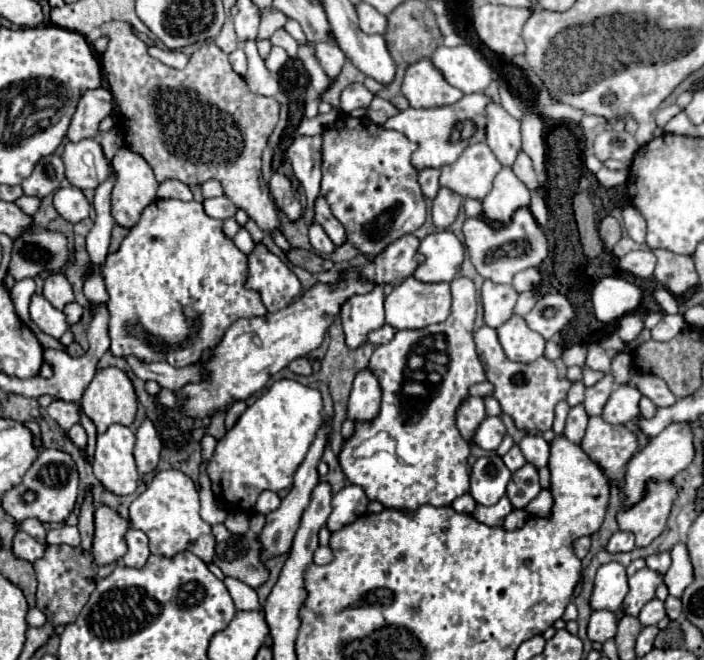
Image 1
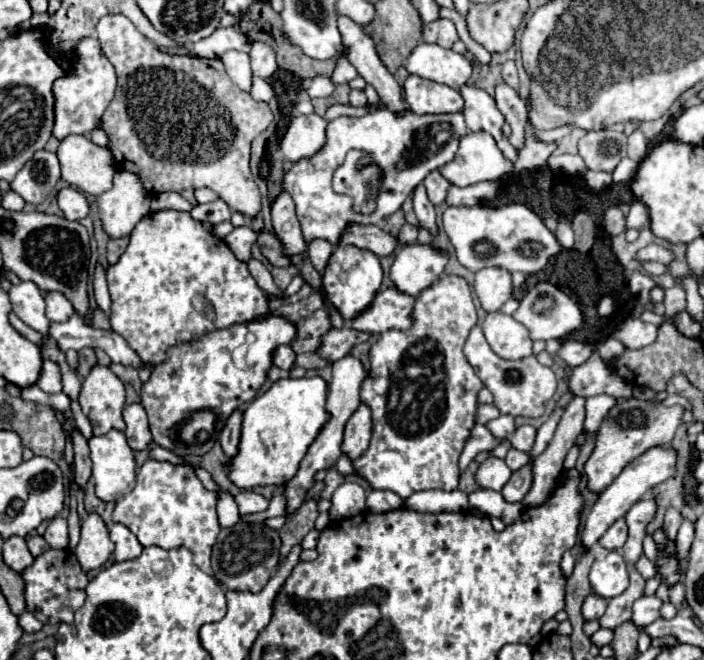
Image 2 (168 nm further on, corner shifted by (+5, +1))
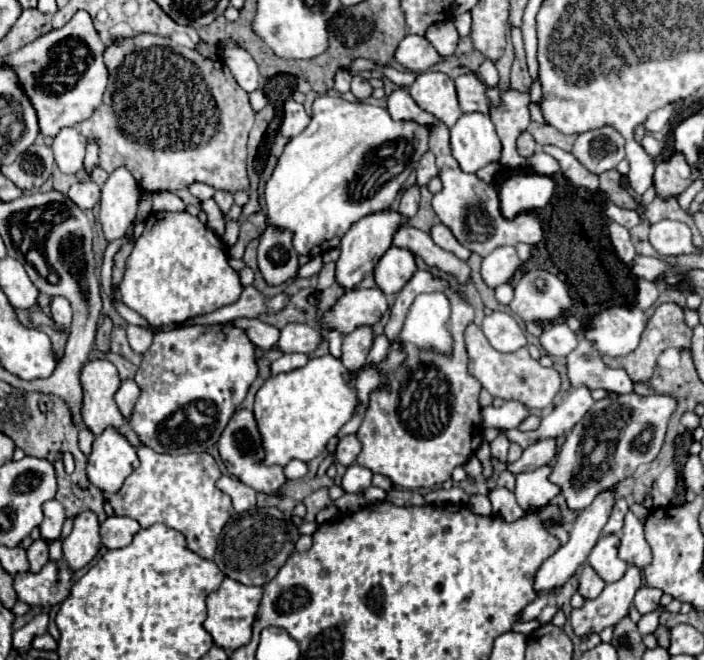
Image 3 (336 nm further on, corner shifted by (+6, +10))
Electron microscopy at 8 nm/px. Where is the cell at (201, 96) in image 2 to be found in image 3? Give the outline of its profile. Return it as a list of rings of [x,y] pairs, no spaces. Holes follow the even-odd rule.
[[[147,32],[105,46],[103,58],[109,70],[107,92],[93,116],[79,124],[79,132],[87,140],[97,138],[99,164],[103,170],[113,172],[117,166],[125,166],[147,192],[175,192],[195,182],[231,194],[239,190],[249,192],[245,160],[247,136],[255,122],[255,110],[249,104],[247,92],[235,82],[221,60],[203,58],[197,50]]]

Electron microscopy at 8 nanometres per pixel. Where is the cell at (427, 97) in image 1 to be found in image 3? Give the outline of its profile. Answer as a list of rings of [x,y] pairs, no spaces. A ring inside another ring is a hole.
[[[421,72],[409,86],[411,98],[449,128],[463,114],[457,102],[453,80],[443,72]]]

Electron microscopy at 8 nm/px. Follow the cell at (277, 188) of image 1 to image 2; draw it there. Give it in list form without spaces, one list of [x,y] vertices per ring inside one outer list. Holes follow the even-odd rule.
[[[280,193],[278,199],[272,203],[272,227],[282,243],[282,253],[288,259],[306,251],[306,243],[300,233],[300,223],[294,211],[294,201],[288,197],[288,193]]]

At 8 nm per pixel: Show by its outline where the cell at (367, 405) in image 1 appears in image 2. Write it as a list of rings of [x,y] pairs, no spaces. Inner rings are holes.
[[[362,403],[360,409],[348,419],[344,427],[344,439],[342,439],[342,453],[354,461],[356,457],[362,457],[368,449],[372,435],[372,415],[370,409]]]

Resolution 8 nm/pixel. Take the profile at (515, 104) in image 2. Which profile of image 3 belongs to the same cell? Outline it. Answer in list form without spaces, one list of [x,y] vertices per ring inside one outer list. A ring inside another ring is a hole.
[[[485,60],[485,62],[481,64],[479,72],[481,72],[481,78],[483,78],[483,82],[485,82],[489,88],[493,88],[493,86],[499,86],[499,70],[495,68],[495,64],[493,64],[491,60]]]

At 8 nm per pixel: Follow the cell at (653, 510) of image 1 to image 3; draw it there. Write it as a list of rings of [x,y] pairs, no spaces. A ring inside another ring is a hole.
[[[627,512],[625,526],[619,536],[621,536],[619,558],[625,560],[627,564],[645,568],[651,562],[651,550],[643,536],[643,524],[637,520],[637,516],[633,512]]]

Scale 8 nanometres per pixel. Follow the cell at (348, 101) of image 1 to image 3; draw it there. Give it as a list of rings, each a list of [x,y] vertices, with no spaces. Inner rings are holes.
[[[353,76],[353,80],[351,80],[351,92],[355,94],[357,100],[367,100],[367,98],[371,96],[373,88],[369,86],[369,82],[367,82],[365,78],[361,78],[361,76]]]

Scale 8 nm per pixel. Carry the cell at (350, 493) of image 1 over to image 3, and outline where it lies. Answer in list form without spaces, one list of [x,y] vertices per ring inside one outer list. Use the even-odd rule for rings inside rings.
[[[351,464],[341,480],[341,488],[347,494],[361,494],[363,490],[367,490],[371,486],[371,476],[373,476],[373,472],[369,468],[363,468],[359,464]]]

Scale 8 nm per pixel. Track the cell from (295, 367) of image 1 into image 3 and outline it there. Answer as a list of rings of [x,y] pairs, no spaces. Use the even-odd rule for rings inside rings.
[[[239,318],[239,320],[235,320],[233,324],[239,326],[239,328],[243,328],[243,330],[247,332],[249,340],[251,340],[257,348],[261,348],[261,350],[265,350],[265,352],[267,352],[267,350],[273,350],[275,344],[277,344],[277,340],[279,340],[279,330],[277,330],[275,326],[271,326],[271,324],[261,322],[261,320]]]

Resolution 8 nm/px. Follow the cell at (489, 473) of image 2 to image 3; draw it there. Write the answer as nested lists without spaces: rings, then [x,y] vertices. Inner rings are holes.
[[[497,436],[491,442],[491,456],[499,462],[507,462],[507,448],[509,448],[509,440],[505,436]]]

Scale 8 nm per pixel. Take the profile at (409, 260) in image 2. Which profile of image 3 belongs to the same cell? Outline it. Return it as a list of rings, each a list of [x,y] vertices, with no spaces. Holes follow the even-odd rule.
[[[391,246],[377,264],[375,282],[385,294],[397,294],[415,274],[415,254],[405,248]]]

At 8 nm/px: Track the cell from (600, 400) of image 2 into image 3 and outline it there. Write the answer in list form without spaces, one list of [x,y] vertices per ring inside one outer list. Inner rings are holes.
[[[573,388],[563,398],[555,410],[541,420],[541,426],[533,432],[521,432],[517,428],[513,430],[499,430],[499,428],[487,428],[487,442],[493,442],[497,436],[507,436],[509,442],[517,442],[521,448],[527,448],[529,444],[535,444],[543,438],[559,438],[567,434],[583,416],[589,412],[589,408],[595,404],[589,388]]]

